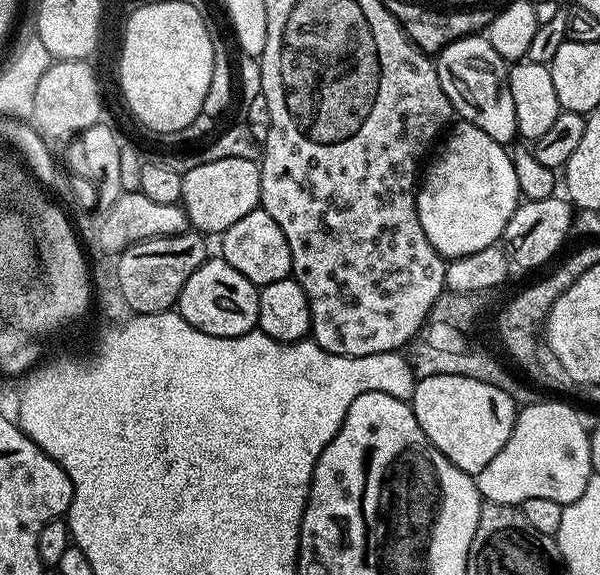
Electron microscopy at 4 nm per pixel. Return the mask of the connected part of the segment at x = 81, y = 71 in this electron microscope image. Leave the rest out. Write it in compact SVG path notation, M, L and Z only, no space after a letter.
M56 60L42 76L35 93L34 110L30 117L36 129L48 140L79 136L101 121L100 82L84 60Z

